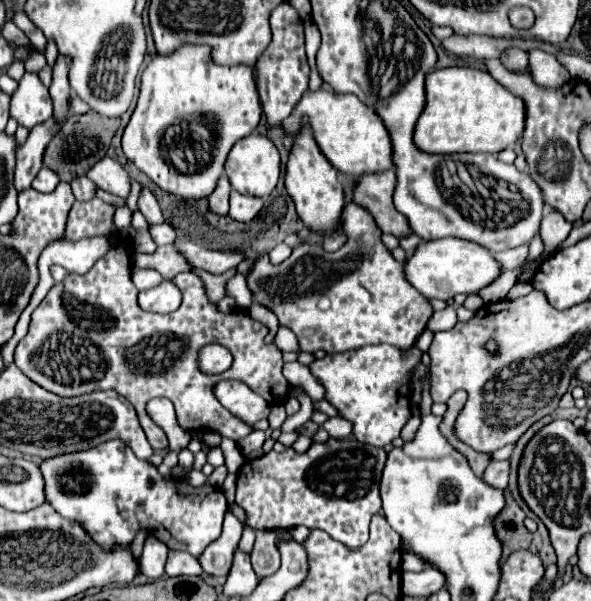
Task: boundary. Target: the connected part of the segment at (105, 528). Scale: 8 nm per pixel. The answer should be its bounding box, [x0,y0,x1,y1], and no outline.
[38,439,228,557]

